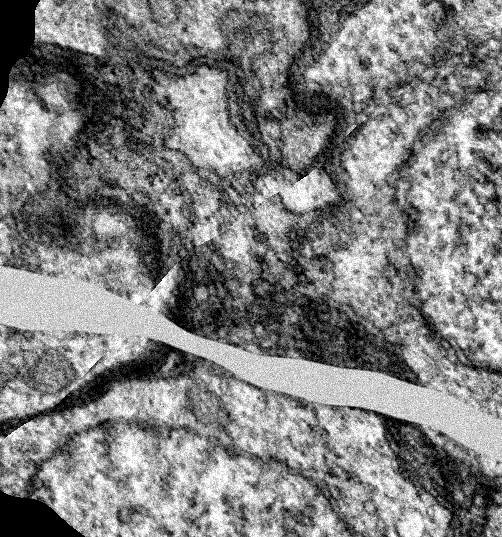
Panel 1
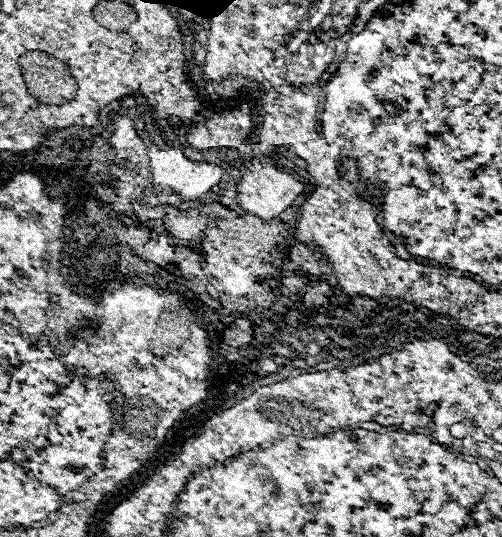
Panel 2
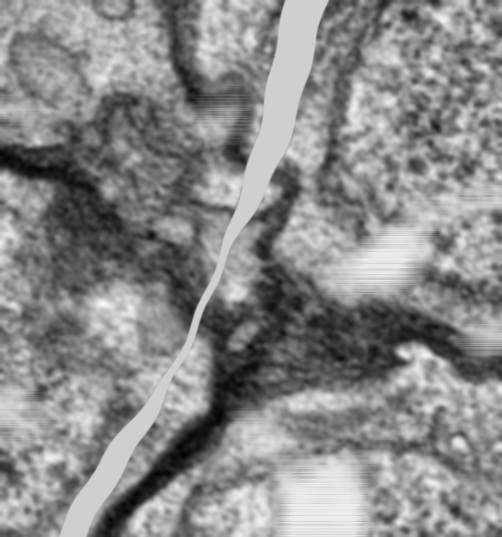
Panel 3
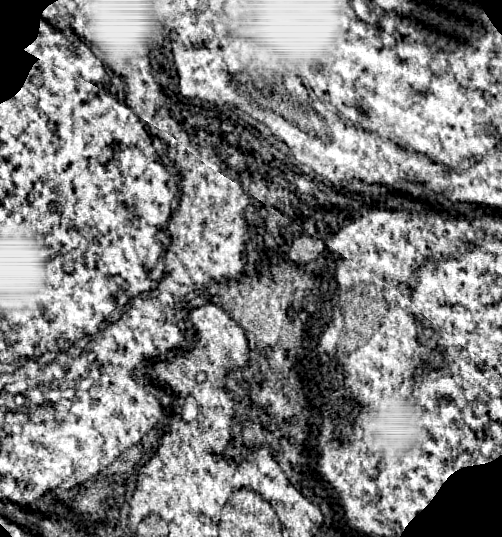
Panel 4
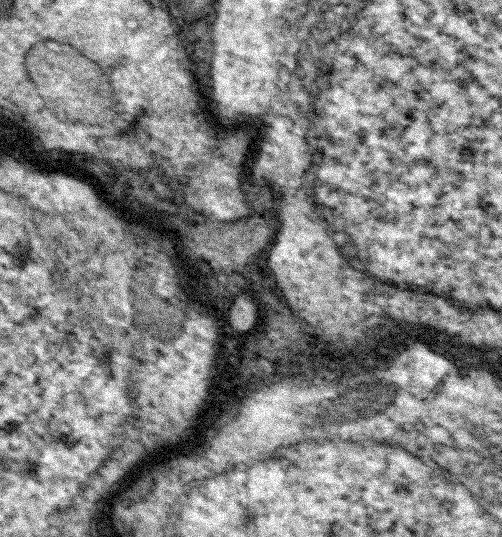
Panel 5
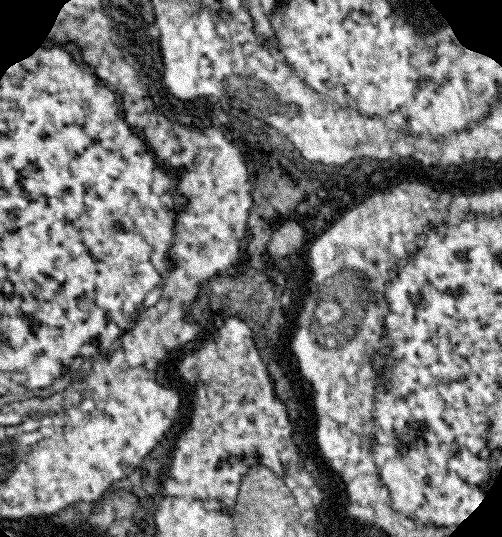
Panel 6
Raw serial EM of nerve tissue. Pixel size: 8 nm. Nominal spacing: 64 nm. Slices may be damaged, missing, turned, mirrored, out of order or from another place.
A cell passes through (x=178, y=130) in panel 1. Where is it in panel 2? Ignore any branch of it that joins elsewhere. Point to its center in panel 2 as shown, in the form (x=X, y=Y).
(x=172, y=170)

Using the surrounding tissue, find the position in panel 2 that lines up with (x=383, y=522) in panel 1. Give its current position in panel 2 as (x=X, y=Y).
(x=489, y=429)

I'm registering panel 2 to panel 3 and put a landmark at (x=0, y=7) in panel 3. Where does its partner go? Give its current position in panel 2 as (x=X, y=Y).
(x=2, y=19)

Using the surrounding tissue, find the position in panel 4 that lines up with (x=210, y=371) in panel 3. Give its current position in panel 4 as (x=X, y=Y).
(x=346, y=235)

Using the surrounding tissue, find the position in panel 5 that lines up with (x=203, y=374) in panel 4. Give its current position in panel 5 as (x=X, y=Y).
(x=218, y=158)

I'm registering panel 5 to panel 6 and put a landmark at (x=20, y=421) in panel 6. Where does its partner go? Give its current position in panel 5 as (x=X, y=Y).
(x=325, y=2)

